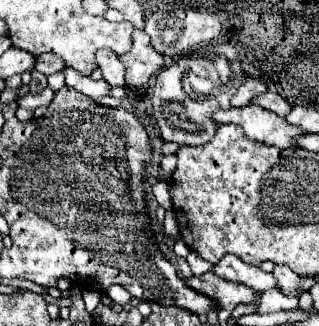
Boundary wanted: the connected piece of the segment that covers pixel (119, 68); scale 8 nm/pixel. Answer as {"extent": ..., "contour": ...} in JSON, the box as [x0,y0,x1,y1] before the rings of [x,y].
{"extent":[97,49,125,87],"contour":[[[99,49],[97,63],[99,63],[99,69],[103,71],[105,81],[111,87],[125,87],[125,67],[111,49]]]}

